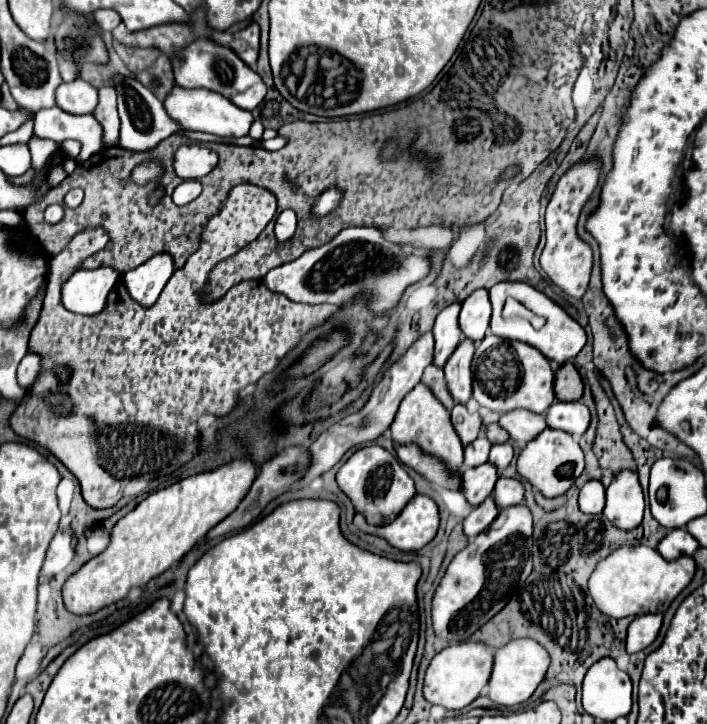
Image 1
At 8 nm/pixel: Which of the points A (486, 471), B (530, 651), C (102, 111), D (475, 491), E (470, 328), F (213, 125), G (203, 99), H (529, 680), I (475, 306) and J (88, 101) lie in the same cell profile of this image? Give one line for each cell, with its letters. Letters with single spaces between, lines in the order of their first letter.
A D
B H
C
E I
F G
J

